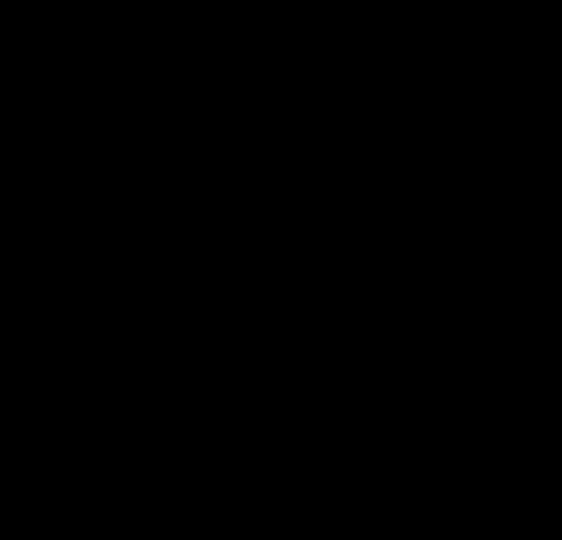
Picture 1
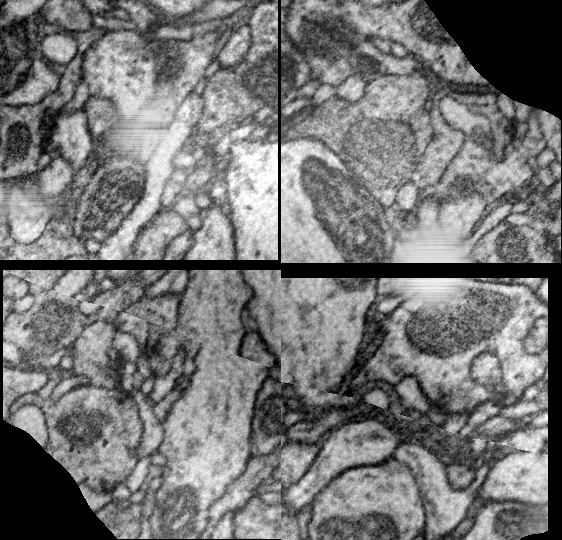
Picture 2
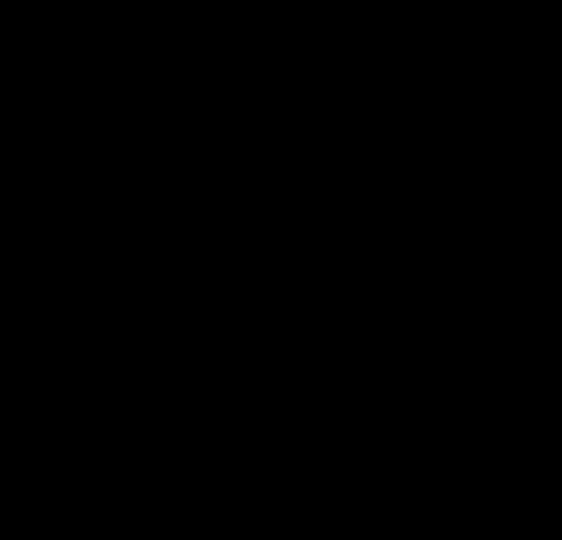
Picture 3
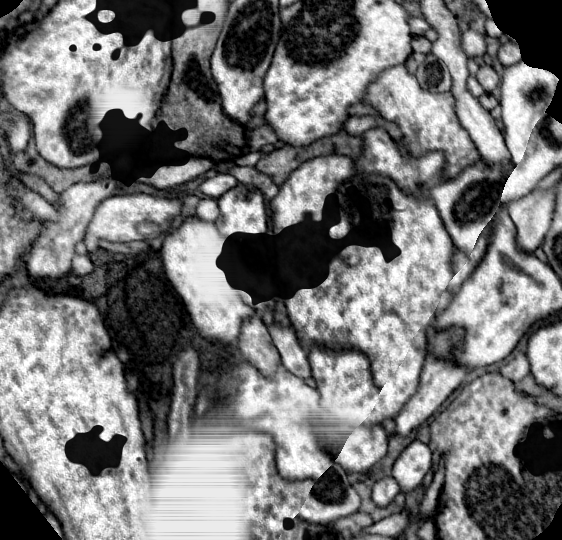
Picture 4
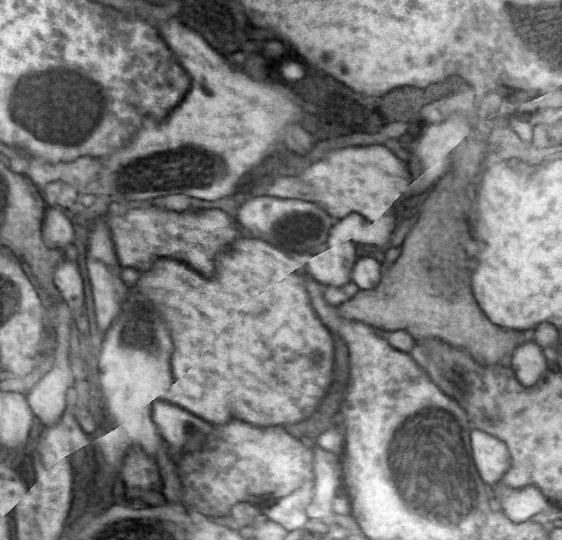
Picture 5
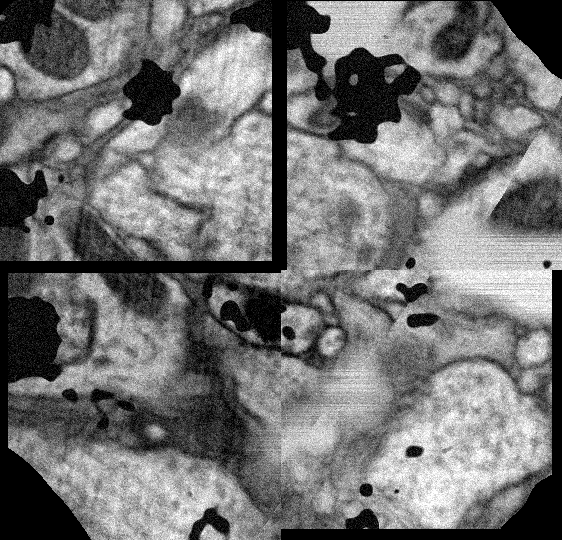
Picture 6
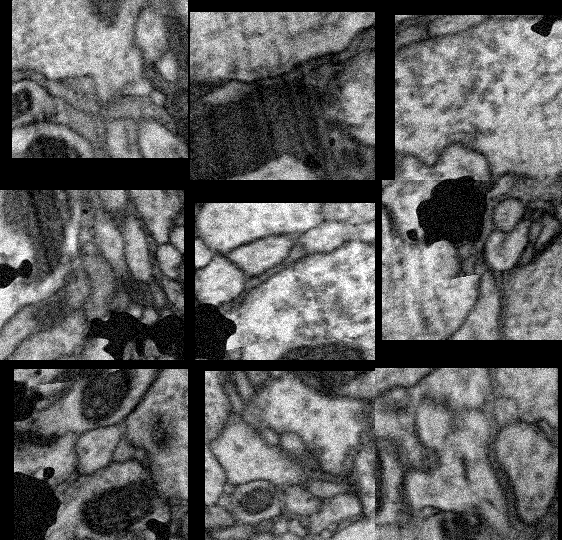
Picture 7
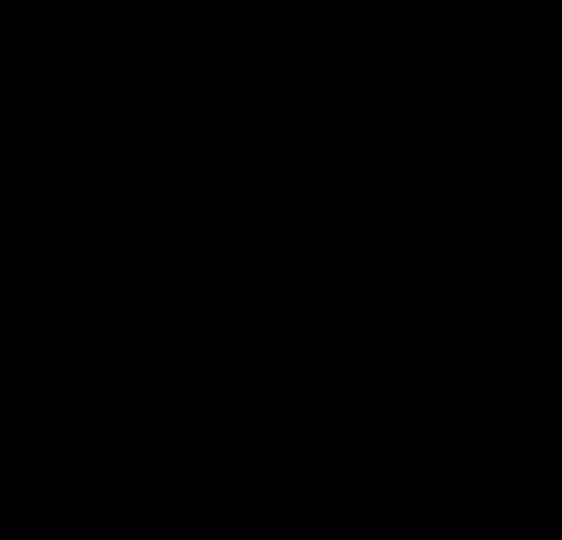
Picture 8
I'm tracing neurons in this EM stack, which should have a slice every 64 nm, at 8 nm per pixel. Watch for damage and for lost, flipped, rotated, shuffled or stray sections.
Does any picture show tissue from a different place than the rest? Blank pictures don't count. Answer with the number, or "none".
2

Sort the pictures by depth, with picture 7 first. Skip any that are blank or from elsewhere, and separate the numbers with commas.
7, 4, 6, 5

